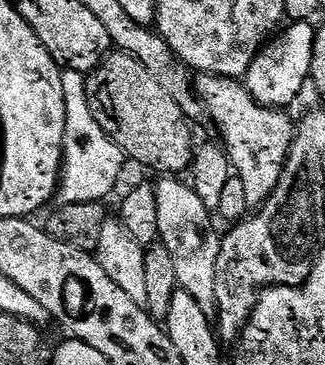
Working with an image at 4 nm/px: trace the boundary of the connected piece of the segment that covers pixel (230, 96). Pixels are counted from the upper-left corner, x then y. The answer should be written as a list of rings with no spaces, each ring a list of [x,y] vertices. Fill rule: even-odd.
[[[200,75],[195,78],[194,88],[208,109],[210,121],[220,132],[219,140],[228,154],[234,176],[242,179],[246,187],[246,203],[250,207],[263,205],[284,170],[286,155],[292,146],[294,121],[279,108],[260,105],[249,95],[247,84],[231,77]]]

